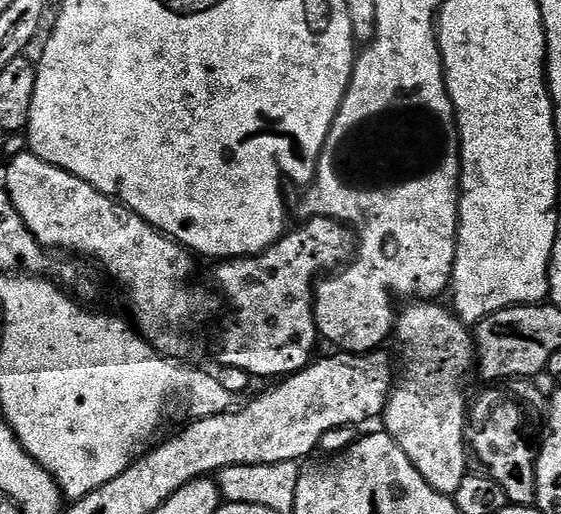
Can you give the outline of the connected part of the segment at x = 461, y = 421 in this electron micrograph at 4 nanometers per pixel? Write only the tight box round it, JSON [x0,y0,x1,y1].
[382,302,477,497]

